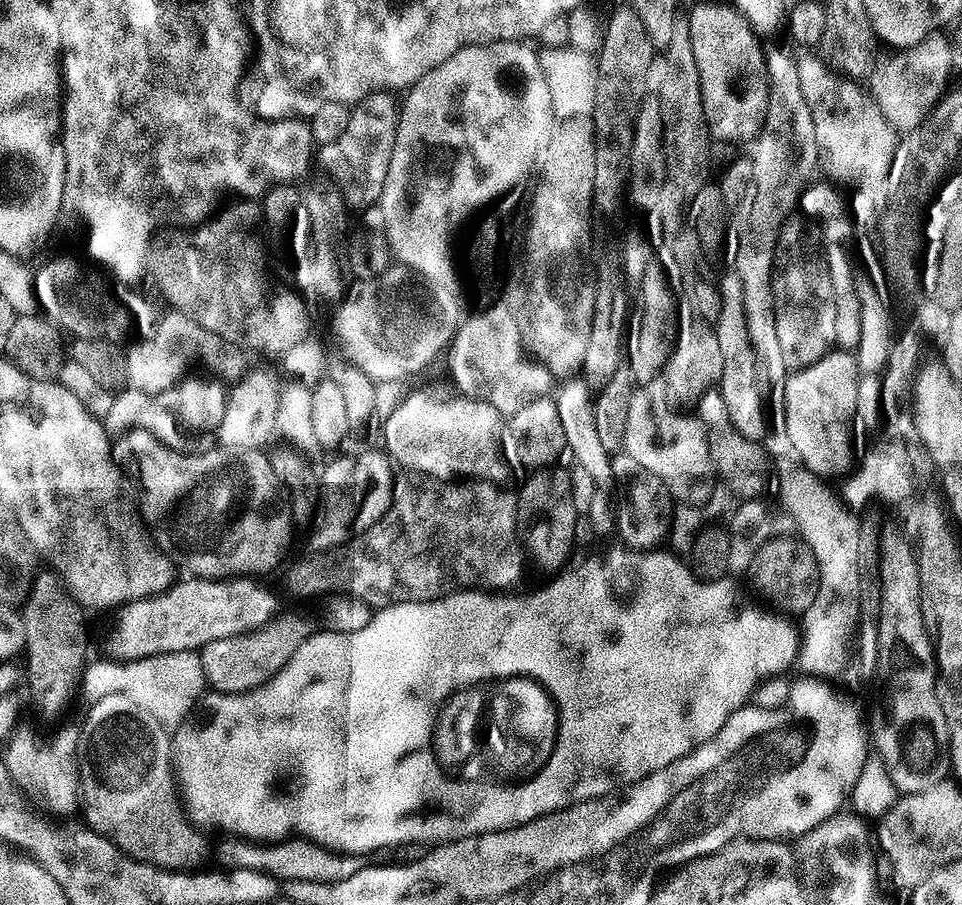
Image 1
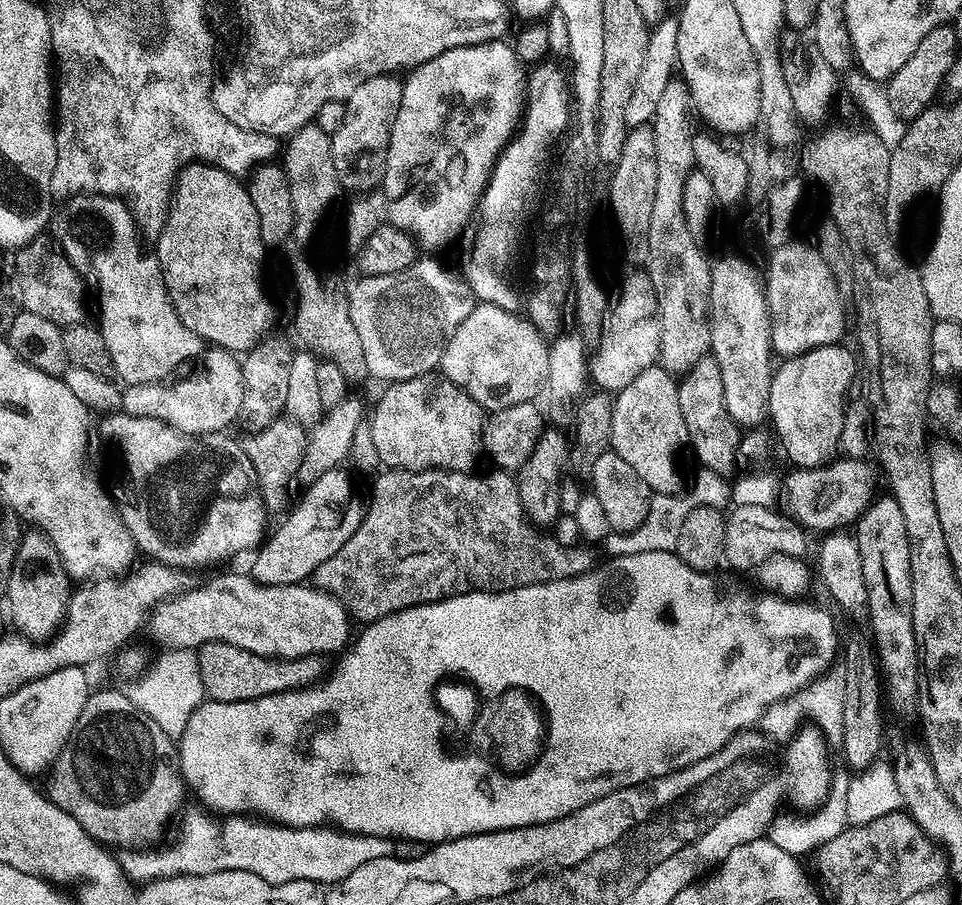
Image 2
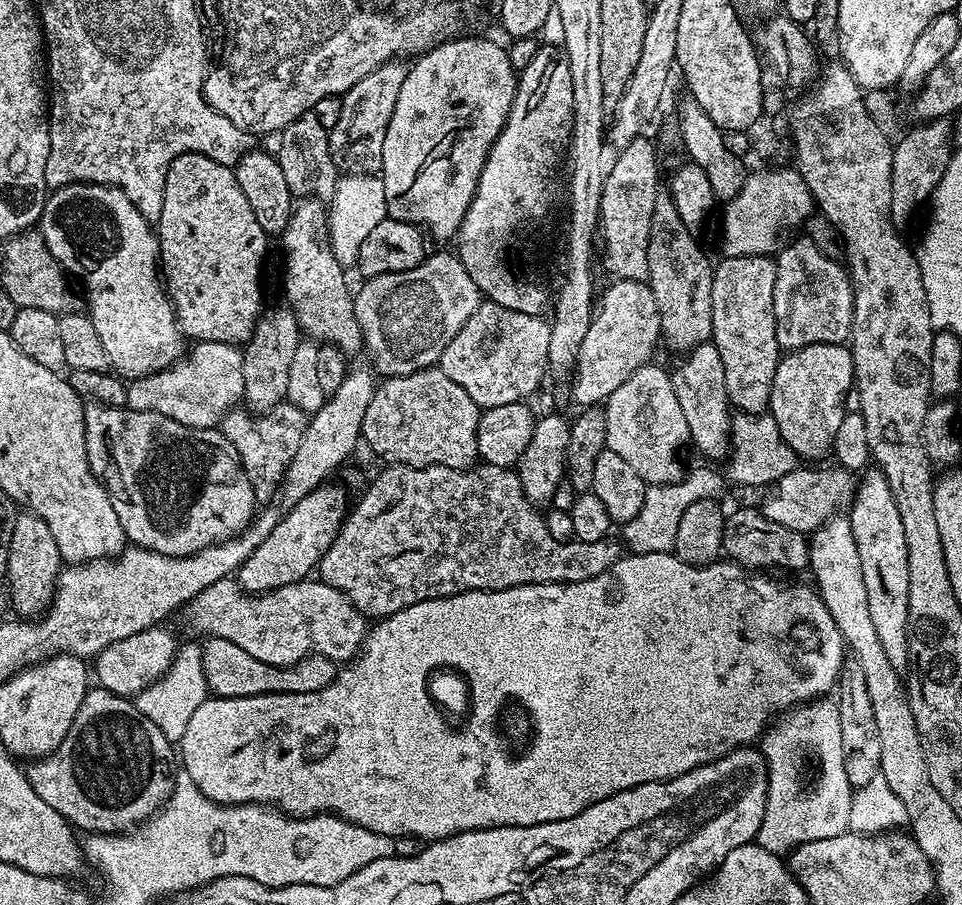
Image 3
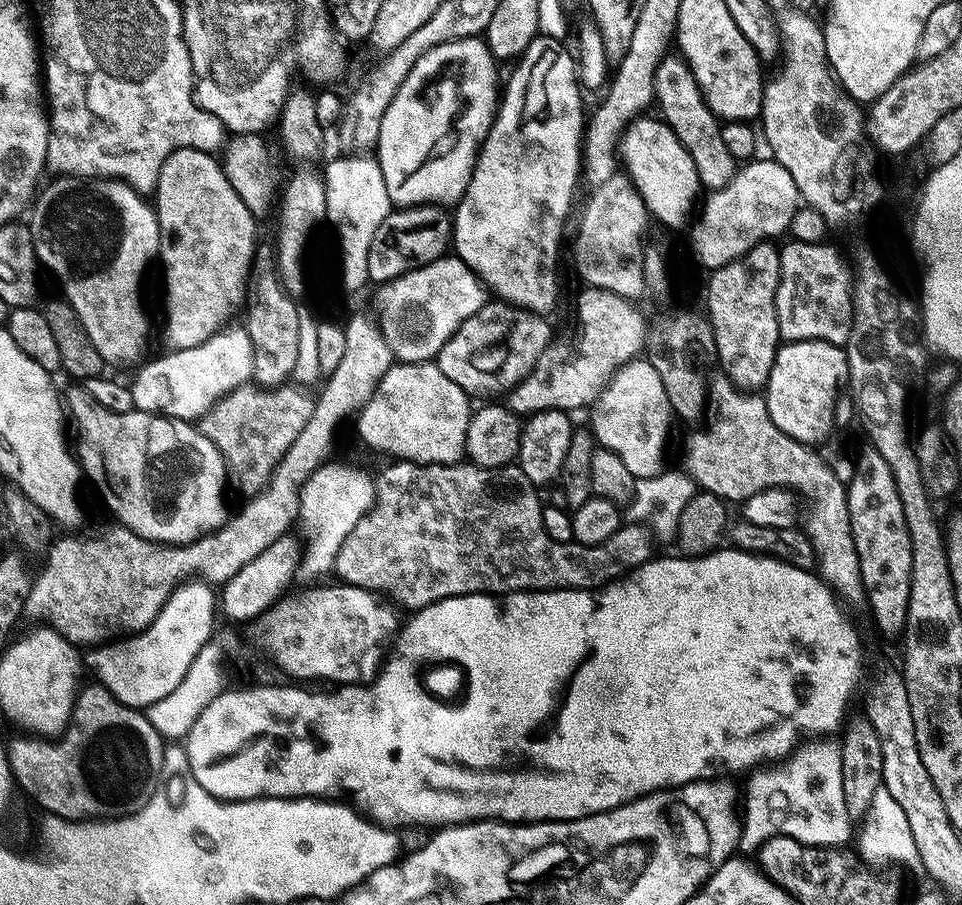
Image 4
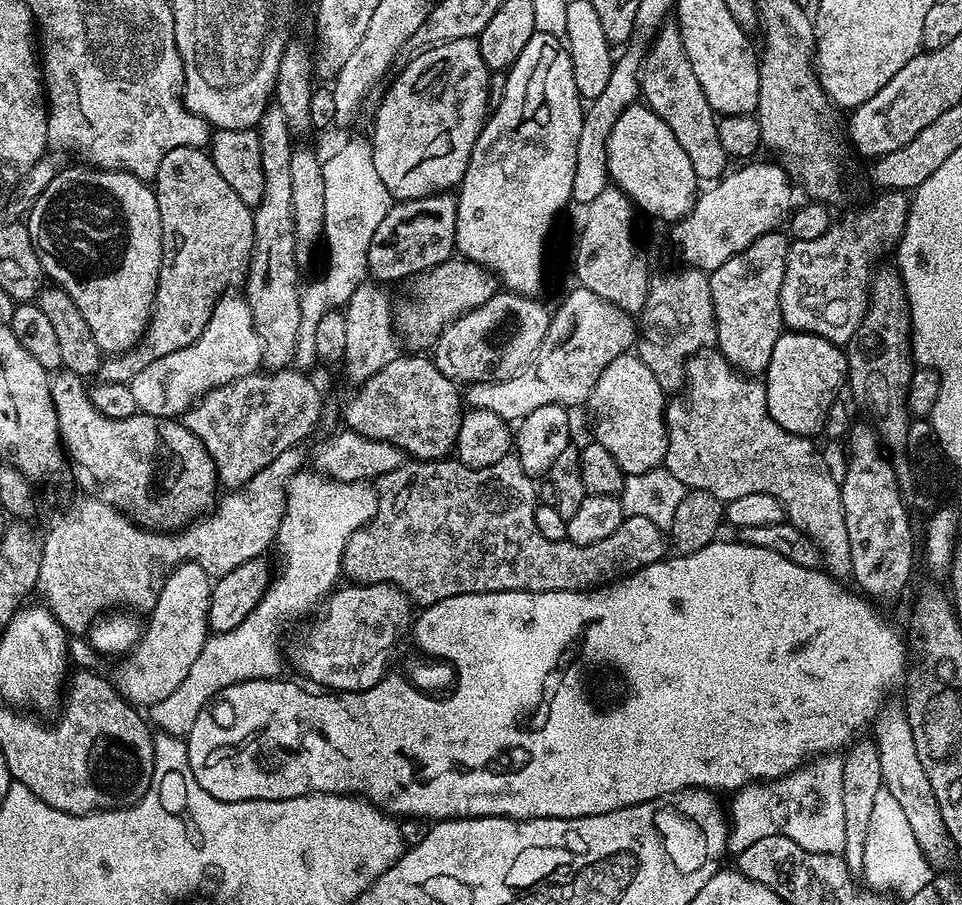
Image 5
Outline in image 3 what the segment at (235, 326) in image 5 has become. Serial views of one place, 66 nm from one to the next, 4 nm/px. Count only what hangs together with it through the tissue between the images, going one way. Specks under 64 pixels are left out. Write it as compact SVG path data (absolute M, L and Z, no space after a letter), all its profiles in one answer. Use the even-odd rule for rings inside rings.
M213 340L197 343L195 347L192 356L190 352L169 368L131 381L128 388L127 407L143 408L150 412L157 412L166 418L178 421L179 424L186 425L188 428L217 427L226 413L237 407L245 399L246 389L242 378L244 354L235 344L223 344Z

